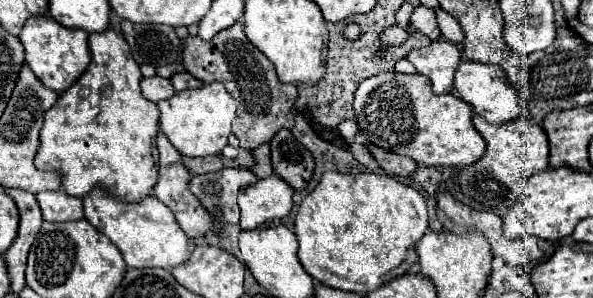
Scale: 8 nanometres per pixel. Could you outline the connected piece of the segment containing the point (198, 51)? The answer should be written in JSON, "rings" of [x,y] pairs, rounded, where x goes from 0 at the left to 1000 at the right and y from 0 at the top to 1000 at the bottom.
{"rings":[[[408,74],[391,81],[351,141],[337,121],[317,121],[310,134],[307,215],[327,262],[344,282],[361,268],[381,282],[381,302],[401,342],[391,443],[405,470],[405,497],[428,503],[442,477],[455,477],[472,430],[492,436],[496,342],[503,329],[503,302],[496,282],[476,282],[469,268],[459,208],[415,128]]]}

